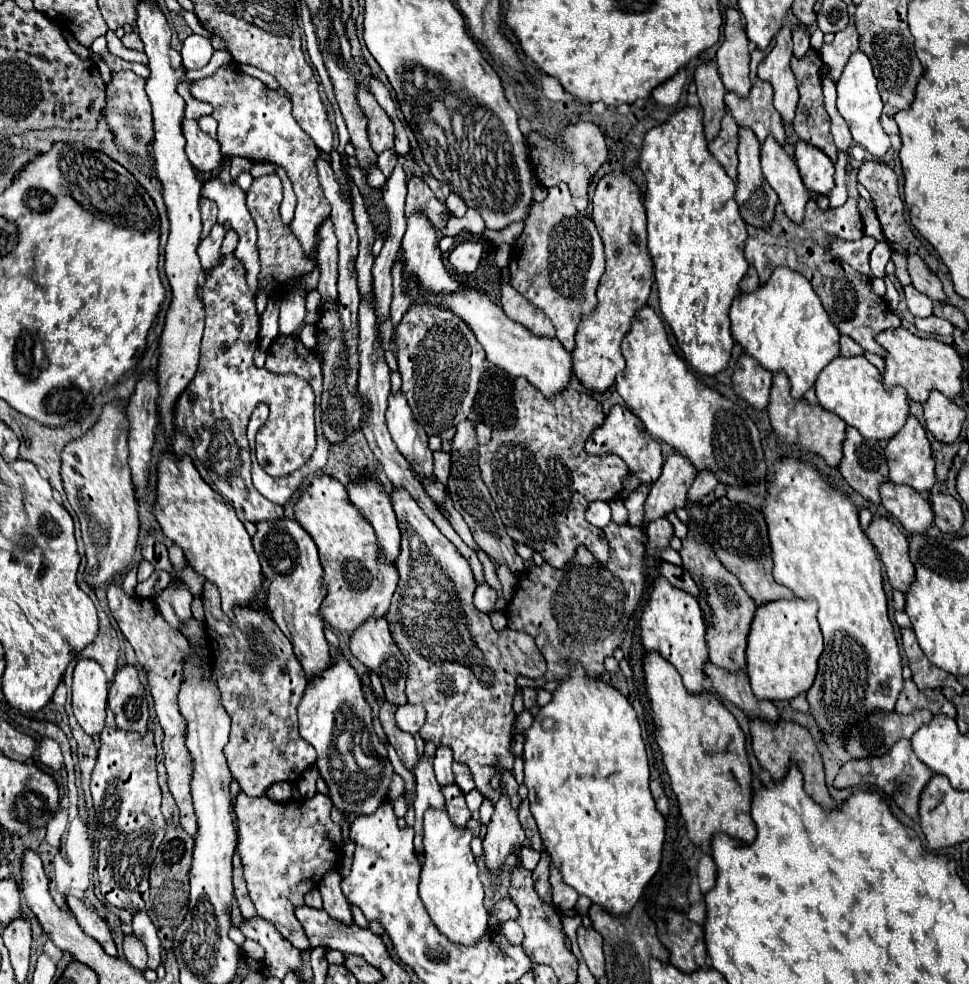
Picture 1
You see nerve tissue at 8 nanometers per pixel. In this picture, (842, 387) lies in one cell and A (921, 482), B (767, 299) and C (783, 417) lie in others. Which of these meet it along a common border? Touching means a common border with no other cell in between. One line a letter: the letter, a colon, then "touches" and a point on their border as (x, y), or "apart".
A: touches (900, 428)
B: touches (823, 368)
C: touches (832, 412)

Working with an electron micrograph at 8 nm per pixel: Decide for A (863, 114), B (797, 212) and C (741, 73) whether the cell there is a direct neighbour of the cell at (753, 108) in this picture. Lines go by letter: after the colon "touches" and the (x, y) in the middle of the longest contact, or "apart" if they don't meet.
A: apart
B: touches (767, 136)
C: touches (748, 75)

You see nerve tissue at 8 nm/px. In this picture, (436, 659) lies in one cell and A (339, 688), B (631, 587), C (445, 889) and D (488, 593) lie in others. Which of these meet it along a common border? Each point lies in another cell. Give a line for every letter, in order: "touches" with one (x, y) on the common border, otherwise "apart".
A: apart
B: touches (514, 630)
C: apart
D: touches (473, 602)

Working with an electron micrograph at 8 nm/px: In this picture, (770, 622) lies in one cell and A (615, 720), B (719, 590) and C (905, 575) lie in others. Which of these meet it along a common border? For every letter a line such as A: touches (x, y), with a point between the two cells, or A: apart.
A: apart
B: touches (747, 638)
C: apart

